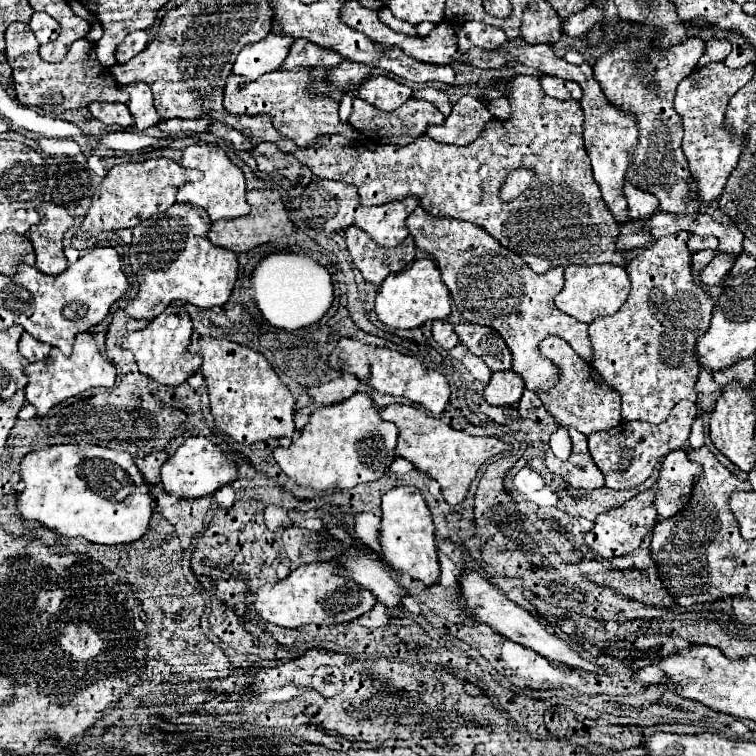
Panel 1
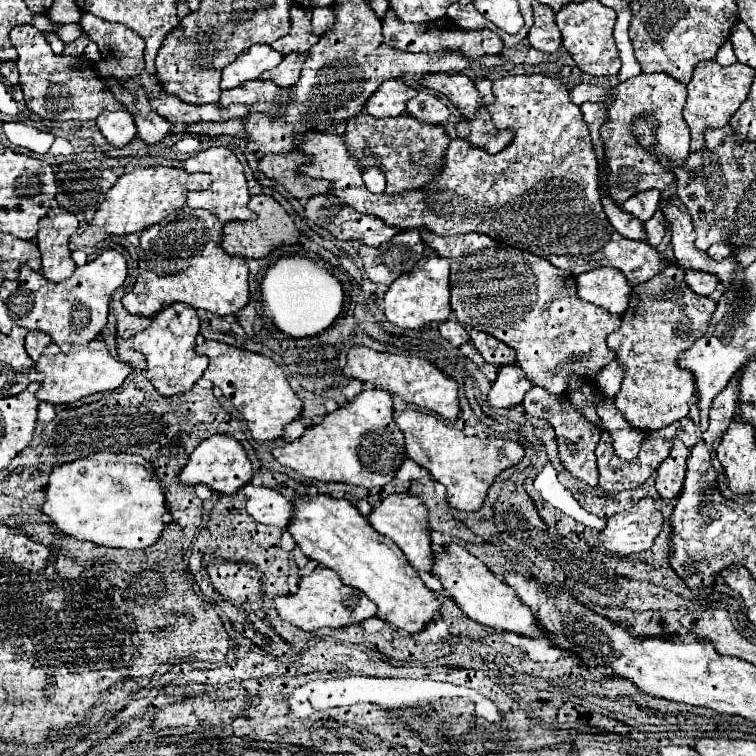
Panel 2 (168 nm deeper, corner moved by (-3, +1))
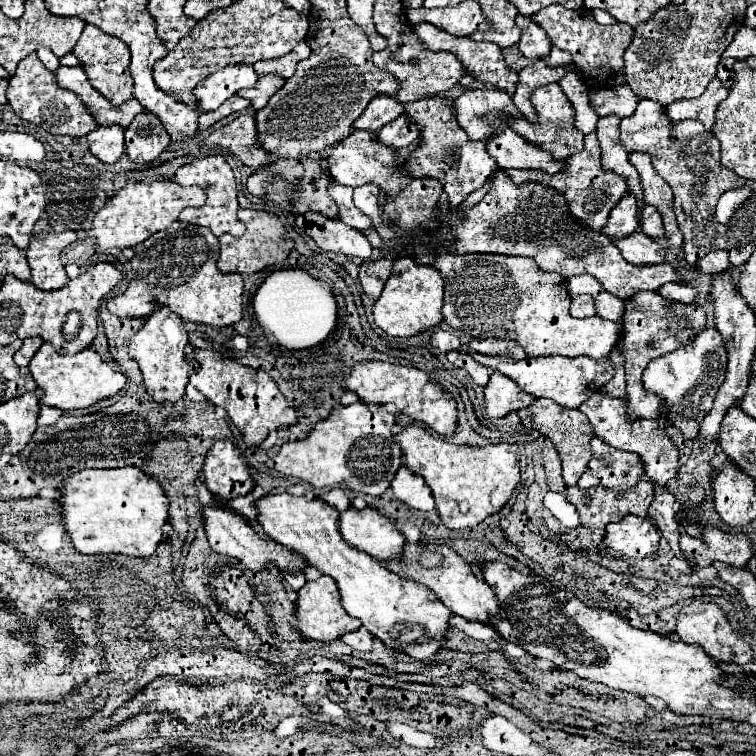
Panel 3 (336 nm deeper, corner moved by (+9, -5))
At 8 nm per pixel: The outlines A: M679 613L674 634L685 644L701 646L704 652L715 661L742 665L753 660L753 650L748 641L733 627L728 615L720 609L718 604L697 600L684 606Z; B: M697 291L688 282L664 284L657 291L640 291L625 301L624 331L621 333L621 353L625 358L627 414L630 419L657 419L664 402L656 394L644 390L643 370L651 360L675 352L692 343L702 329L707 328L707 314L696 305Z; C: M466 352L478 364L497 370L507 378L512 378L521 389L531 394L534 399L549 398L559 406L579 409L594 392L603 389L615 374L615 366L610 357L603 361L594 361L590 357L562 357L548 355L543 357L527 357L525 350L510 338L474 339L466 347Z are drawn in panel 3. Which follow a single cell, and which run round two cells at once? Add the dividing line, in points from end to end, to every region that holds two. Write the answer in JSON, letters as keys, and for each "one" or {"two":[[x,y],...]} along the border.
{"A":"one","B":{"two":[[657,290],[662,296],[674,301],[694,304]]},"C":{"two":[[467,346],[476,352],[490,355],[512,356],[516,358],[526,357]]}}

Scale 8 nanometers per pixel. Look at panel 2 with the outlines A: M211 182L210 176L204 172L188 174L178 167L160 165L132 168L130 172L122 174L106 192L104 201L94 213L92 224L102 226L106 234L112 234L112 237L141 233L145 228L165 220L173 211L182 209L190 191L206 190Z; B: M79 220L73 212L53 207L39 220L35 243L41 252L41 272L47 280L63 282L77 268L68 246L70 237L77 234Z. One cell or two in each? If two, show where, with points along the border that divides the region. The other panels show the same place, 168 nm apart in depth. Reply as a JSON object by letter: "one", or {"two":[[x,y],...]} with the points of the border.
{"A":"one","B":"one"}

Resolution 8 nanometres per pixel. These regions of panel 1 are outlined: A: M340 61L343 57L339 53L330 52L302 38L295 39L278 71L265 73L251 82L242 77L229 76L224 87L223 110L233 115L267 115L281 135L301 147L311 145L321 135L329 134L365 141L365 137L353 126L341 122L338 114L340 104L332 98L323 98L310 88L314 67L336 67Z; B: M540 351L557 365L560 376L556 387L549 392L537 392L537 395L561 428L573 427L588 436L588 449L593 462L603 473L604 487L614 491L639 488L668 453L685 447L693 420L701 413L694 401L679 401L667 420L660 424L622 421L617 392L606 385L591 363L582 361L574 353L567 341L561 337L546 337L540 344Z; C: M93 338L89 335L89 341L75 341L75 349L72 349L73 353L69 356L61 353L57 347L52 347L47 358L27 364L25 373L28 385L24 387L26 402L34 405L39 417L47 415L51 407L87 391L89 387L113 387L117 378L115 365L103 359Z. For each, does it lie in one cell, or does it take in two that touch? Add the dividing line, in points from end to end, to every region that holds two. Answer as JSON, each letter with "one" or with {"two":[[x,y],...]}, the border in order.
{"A":{"two":[[279,68],[292,69],[303,67],[311,70]]},"B":{"two":[[621,422],[610,429],[595,431],[587,435]]},"C":"one"}

